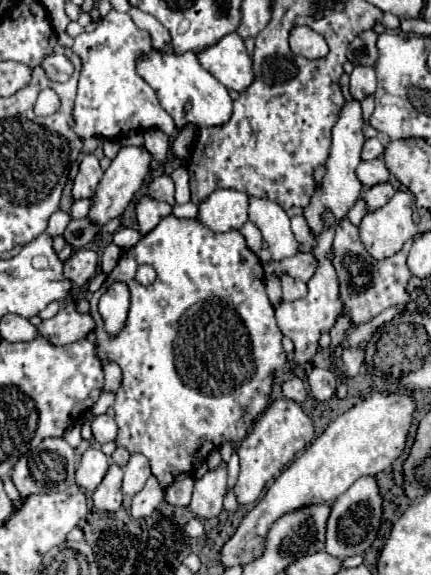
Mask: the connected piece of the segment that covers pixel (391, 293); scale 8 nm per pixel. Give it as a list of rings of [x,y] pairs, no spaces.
[[[342,218],[338,222],[336,236],[332,242],[332,254],[334,254],[332,264],[336,268],[336,276],[340,282],[340,300],[342,300],[340,316],[348,316],[354,324],[364,324],[390,306],[400,306],[400,308],[406,306],[406,302],[410,300],[406,286],[412,276],[406,264],[406,256],[415,239],[415,236],[410,238],[398,254],[378,262],[362,246],[360,236],[358,236],[358,226],[352,224],[348,218]]]

